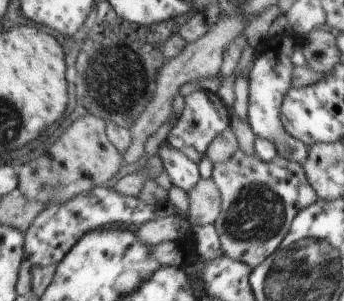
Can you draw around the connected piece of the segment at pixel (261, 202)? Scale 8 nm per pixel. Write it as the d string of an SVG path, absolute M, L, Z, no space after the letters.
M239 148L227 160L213 165L210 178L220 191L220 214L213 226L221 251L251 269L279 246L295 214L317 199L302 165L279 156L263 162L257 154L247 155Z

